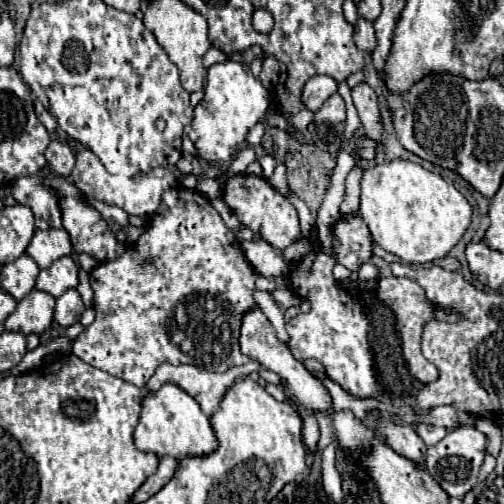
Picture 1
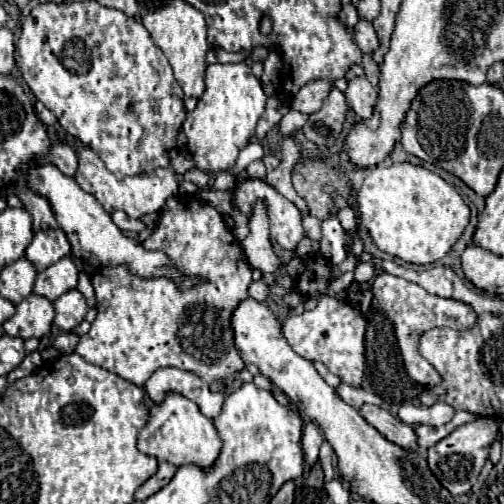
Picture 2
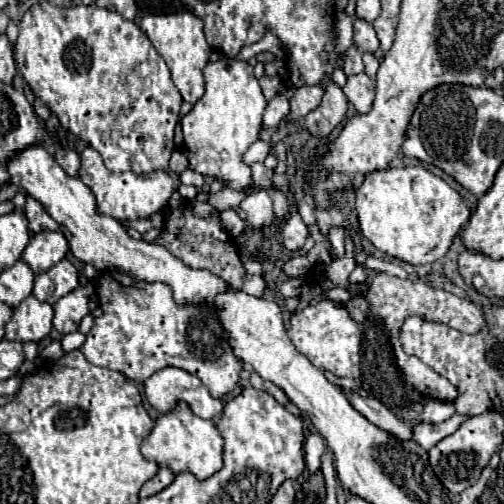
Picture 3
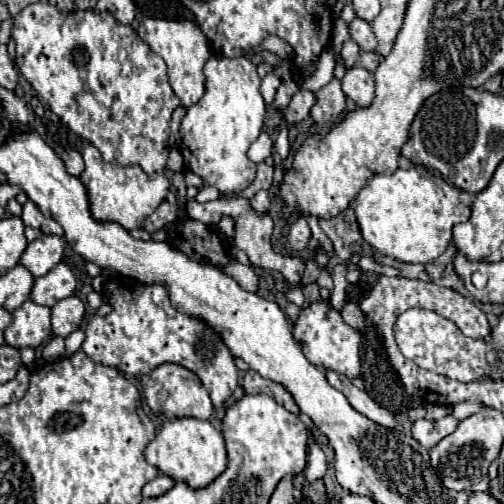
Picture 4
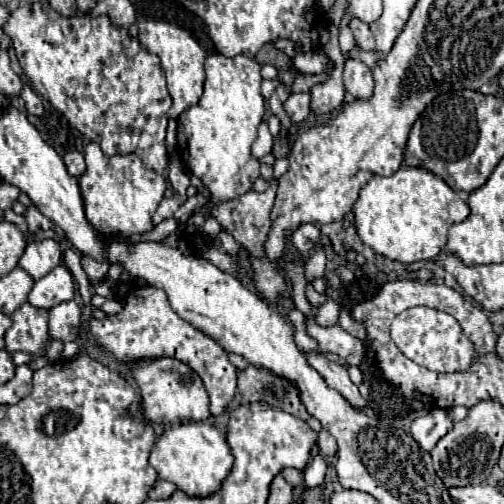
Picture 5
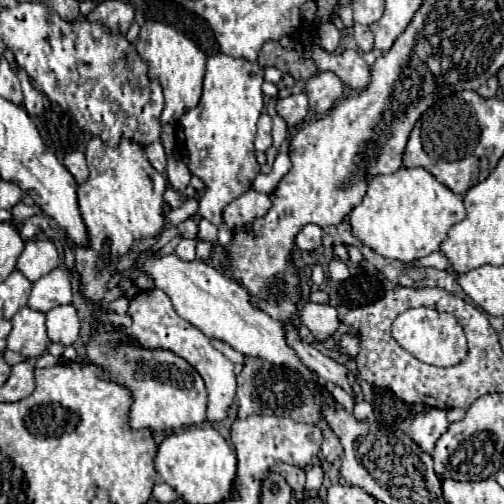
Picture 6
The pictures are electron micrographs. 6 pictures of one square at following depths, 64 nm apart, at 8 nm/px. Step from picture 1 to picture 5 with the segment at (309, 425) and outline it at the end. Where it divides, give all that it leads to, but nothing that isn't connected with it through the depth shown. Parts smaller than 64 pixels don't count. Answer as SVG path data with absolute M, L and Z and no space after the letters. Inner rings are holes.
M318 454L318 456L314 456L312 462L304 468L304 484L306 484L308 488L322 486L324 474L326 474L326 462L324 462L324 458Z

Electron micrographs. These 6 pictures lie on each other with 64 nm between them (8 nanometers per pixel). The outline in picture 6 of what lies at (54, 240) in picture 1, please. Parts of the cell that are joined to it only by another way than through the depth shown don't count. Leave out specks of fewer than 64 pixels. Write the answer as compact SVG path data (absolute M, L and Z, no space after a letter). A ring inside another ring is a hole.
M28 240L24 252L18 258L16 268L30 282L36 282L58 266L60 266L60 256L56 246L50 240Z

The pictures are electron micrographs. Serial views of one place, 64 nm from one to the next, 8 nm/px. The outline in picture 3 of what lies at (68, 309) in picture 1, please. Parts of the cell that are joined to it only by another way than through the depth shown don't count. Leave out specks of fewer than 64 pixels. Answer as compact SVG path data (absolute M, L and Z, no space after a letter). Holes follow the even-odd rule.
M76 288L70 294L62 296L54 304L54 328L64 336L78 330L80 320L88 314L88 292L86 288Z

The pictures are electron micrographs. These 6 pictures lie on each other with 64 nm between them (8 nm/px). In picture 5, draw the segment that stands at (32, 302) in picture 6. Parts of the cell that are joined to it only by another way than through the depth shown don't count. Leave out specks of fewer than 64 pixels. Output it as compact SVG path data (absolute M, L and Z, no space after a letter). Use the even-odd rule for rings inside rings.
M58 266L34 282L28 302L36 308L50 310L60 302L72 300L72 296L74 296L74 278L66 266Z

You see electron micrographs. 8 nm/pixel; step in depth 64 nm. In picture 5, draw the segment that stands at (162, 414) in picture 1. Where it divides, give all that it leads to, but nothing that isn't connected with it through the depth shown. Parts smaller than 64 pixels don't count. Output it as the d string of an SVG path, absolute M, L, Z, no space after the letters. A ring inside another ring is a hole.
M184 422L166 428L150 454L150 466L158 472L158 476L176 484L178 490L194 498L208 498L218 492L230 474L232 464L234 456L224 434L220 434L210 422Z

